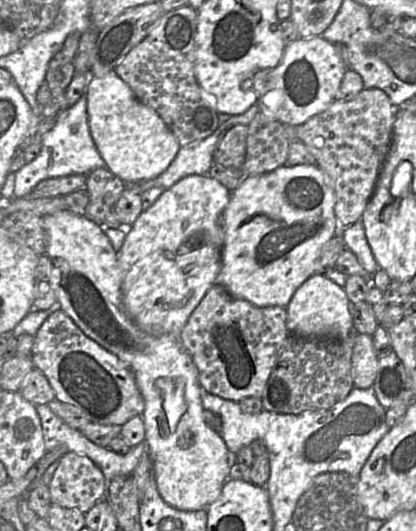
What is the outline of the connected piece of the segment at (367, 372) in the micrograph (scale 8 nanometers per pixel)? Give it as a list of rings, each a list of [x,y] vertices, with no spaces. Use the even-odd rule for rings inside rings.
[[[361,333],[355,335],[352,368],[354,387],[358,389],[373,387],[378,370],[378,358],[371,335]]]

